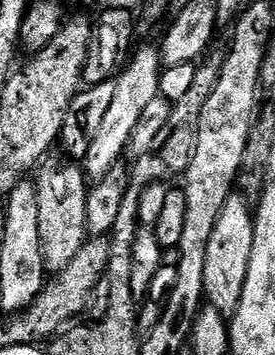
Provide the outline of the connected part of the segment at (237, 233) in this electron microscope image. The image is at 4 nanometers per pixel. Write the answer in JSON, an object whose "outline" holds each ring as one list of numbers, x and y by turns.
{"outline":[[241,192,229,197,227,204,223,204,223,212,219,212,215,232,211,232,211,241,207,244,207,261,203,272,205,302,226,316,233,315,239,308,239,300,243,300,243,284,247,284,247,268,251,264,255,214,251,206,249,210,248,201,250,199]]}

